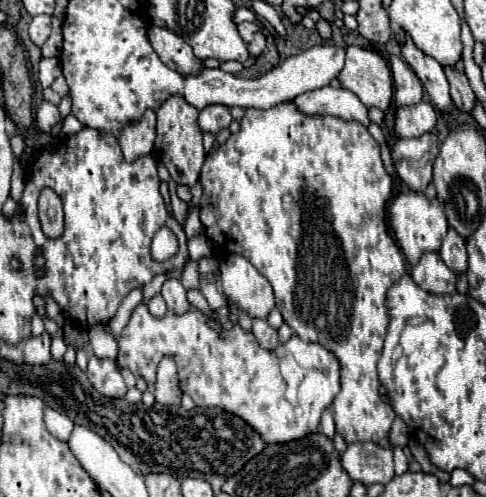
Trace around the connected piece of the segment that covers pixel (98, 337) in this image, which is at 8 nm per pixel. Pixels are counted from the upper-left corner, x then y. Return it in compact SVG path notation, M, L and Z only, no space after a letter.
M94 324L94 328L88 330L88 340L90 340L92 352L94 352L98 358L116 360L116 356L118 356L118 344L116 344L114 336L108 334L106 330L102 330L98 324Z

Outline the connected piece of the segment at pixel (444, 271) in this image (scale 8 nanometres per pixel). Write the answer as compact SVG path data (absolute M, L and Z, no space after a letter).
M424 252L420 262L412 268L412 278L420 288L432 294L452 294L456 290L456 274L442 264L438 252Z

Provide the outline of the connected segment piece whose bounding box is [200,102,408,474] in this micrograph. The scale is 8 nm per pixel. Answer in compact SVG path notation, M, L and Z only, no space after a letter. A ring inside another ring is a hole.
M282 102L282 104L272 106L268 110L248 108L246 114L244 114L244 118L242 118L242 122L240 122L240 132L232 134L226 140L226 144L220 146L216 152L210 152L208 158L206 158L206 162L204 162L204 168L202 168L202 174L200 174L200 180L202 180L202 186L204 186L204 194L202 194L202 200L200 200L200 220L202 220L204 228L206 228L206 234L212 240L214 238L224 238L226 240L224 248L228 252L246 256L246 260L250 260L258 268L258 272L262 272L270 280L270 284L274 288L274 294L276 294L276 308L282 312L282 316L290 324L290 328L302 340L320 342L326 350L334 352L334 356L338 358L338 362L340 362L340 376L342 376L342 390L340 390L340 394L332 402L332 414L334 414L334 422L336 422L336 434L342 436L346 440L346 444L374 440L382 448L392 448L396 474L404 474L408 470L408 458L402 452L402 448L400 446L392 446L390 438L388 438L390 426L392 426L392 422L396 418L396 412L392 410L390 404L386 404L380 398L380 394L378 394L380 380L378 380L378 372L376 372L376 364L378 364L378 358L380 358L380 352L382 352L386 328L388 328L388 322L390 322L388 306L386 306L386 292L406 272L402 252L400 252L396 240L392 238L392 234L388 234L390 228L388 228L388 222L386 222L388 202L392 198L392 180L390 180L390 176L386 174L386 170L382 166L380 148L378 148L376 140L368 134L368 130L366 130L364 124L360 124L360 122L348 122L348 120L342 120L342 118L336 118L336 116L314 116L316 130L308 136L304 132L304 122L306 120L308 120L308 116L300 114L298 108L294 108L292 102ZM284 192L296 196L296 206L292 210L284 210L282 208L282 194Z

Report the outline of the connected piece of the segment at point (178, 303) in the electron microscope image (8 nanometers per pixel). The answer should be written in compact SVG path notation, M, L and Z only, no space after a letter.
M168 278L164 284L162 284L162 292L160 292L168 304L168 308L172 312L186 312L186 308L190 308L188 300L186 300L186 288L180 284L180 280L176 278Z

